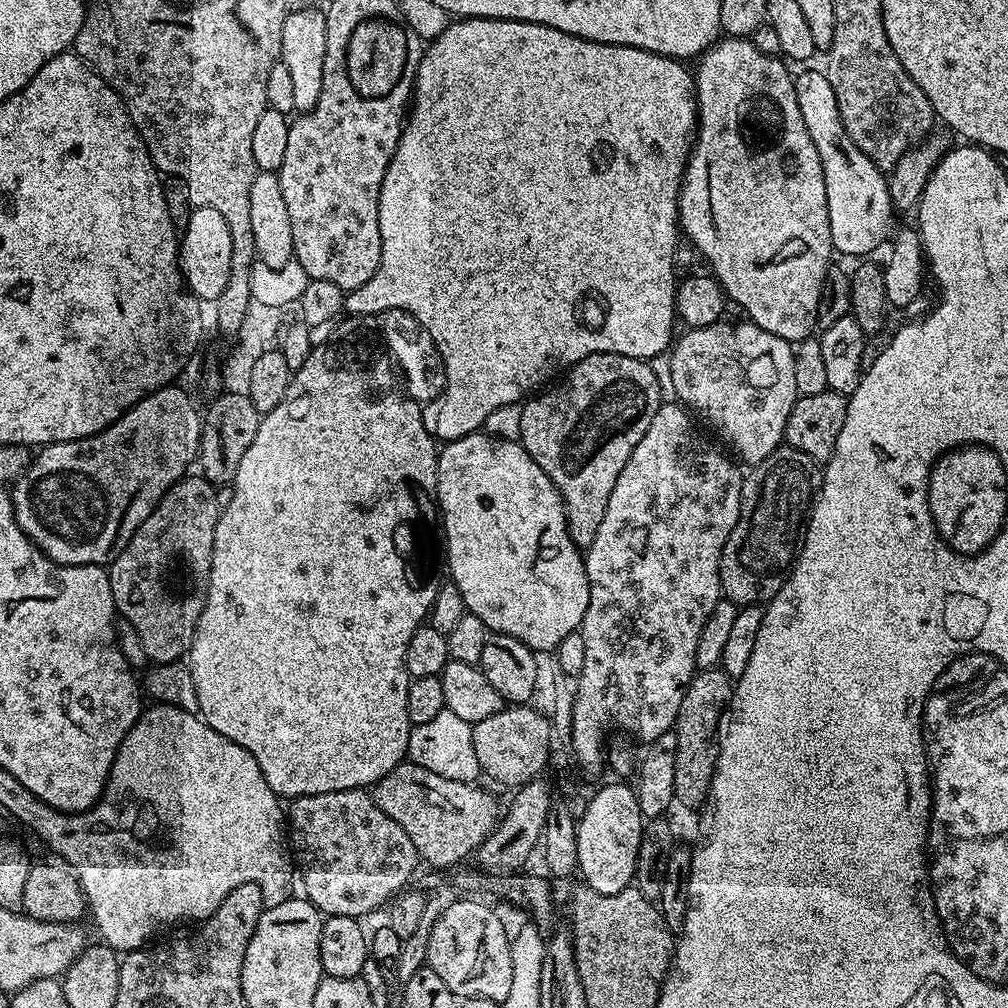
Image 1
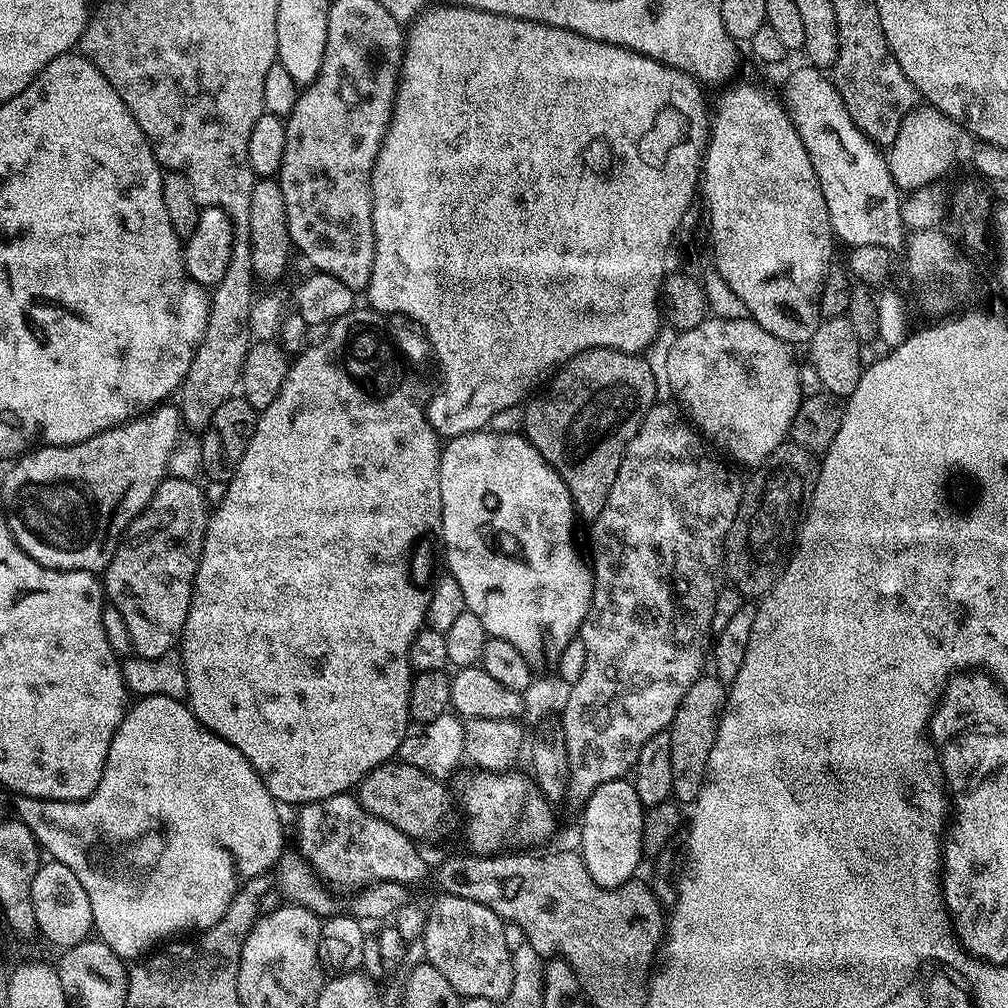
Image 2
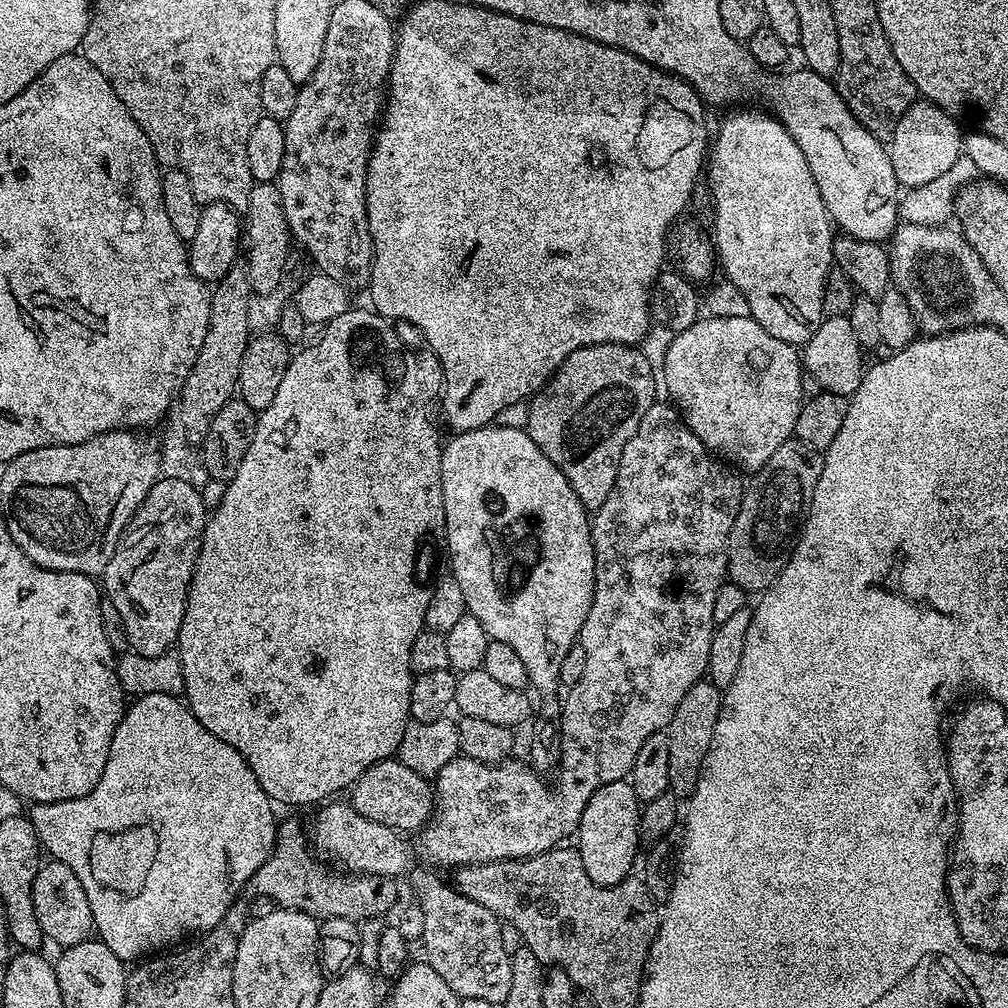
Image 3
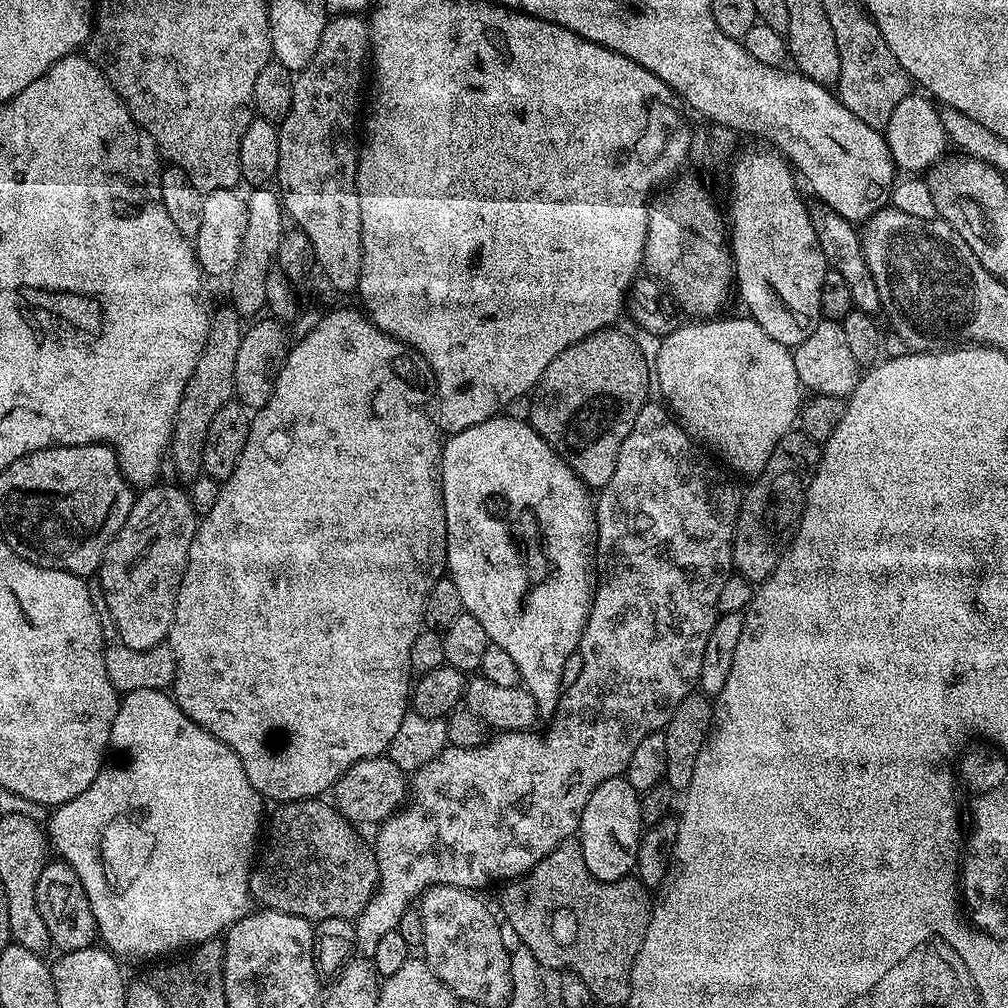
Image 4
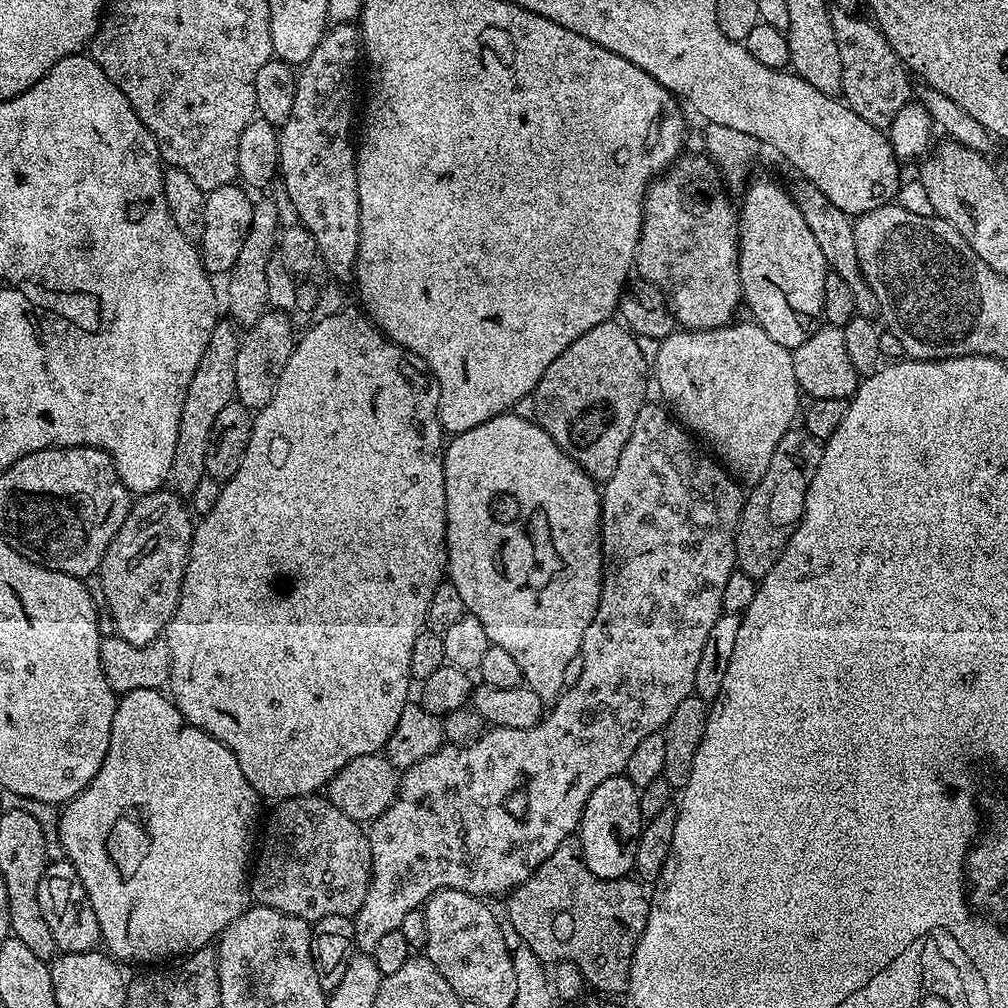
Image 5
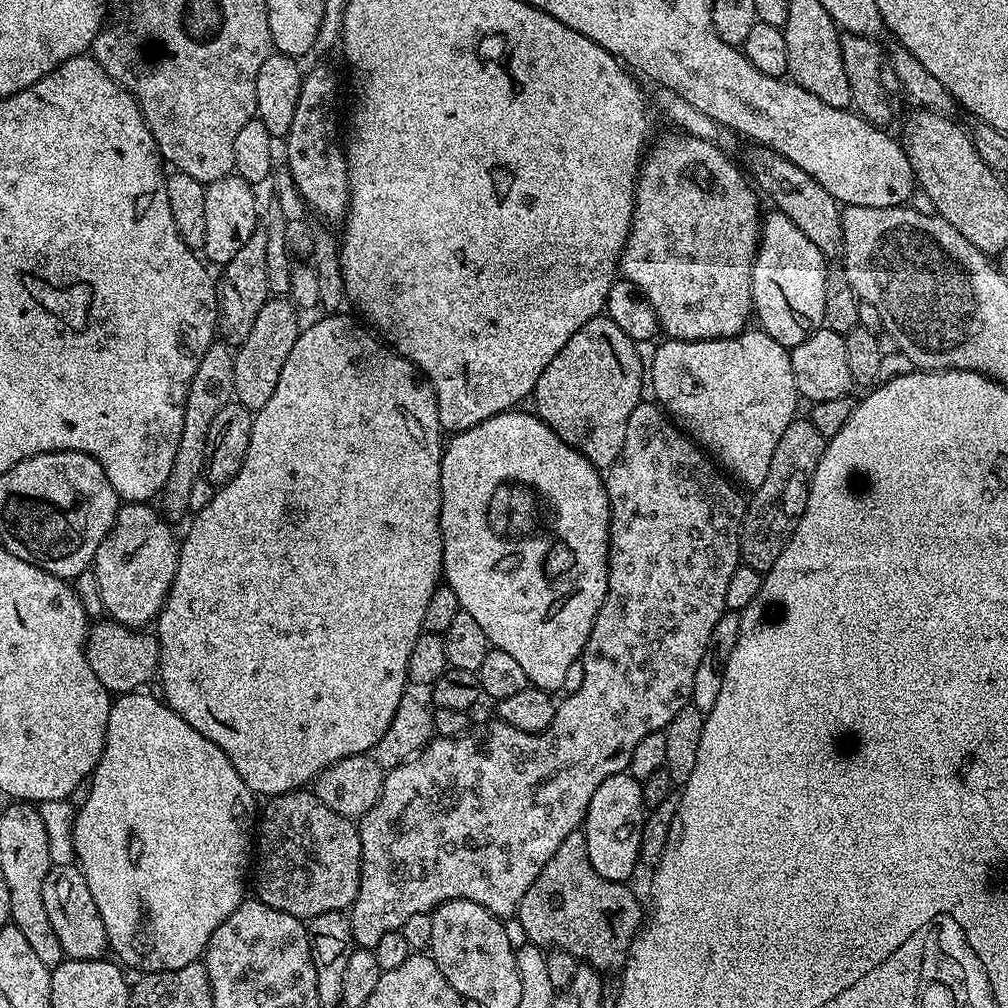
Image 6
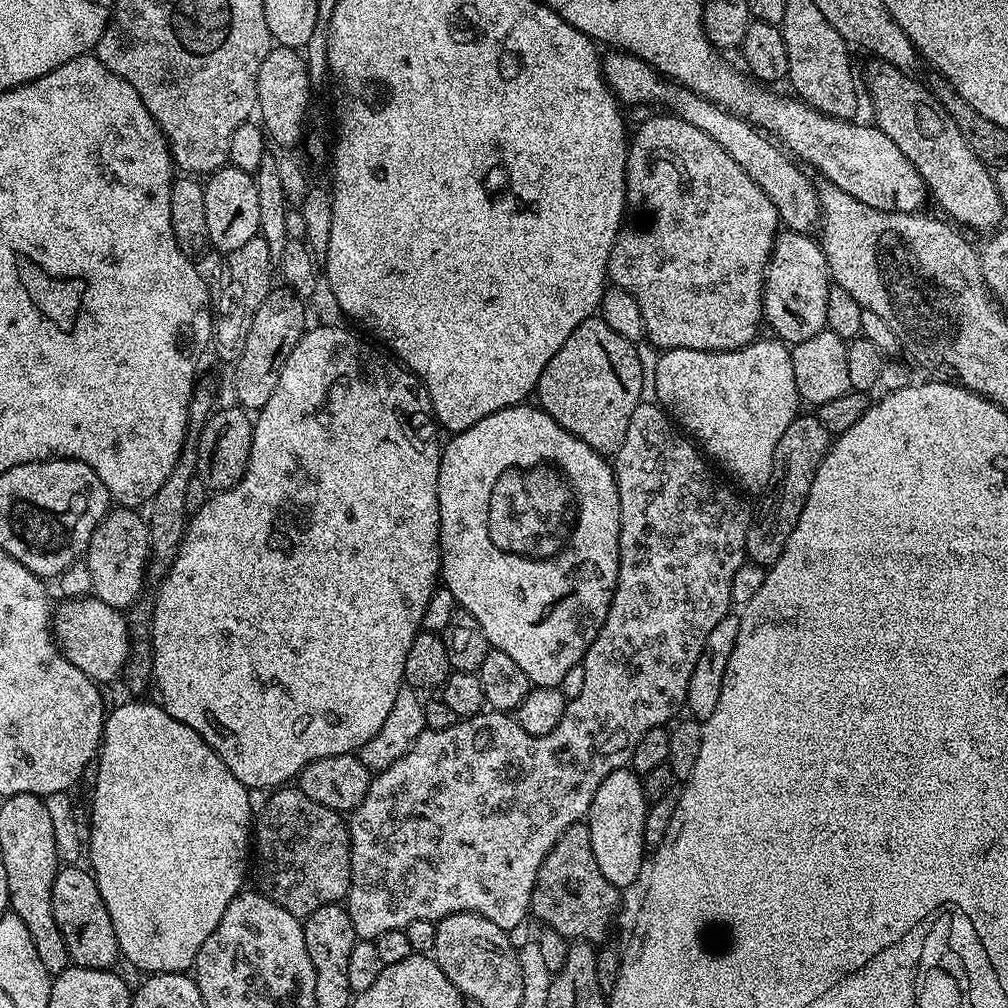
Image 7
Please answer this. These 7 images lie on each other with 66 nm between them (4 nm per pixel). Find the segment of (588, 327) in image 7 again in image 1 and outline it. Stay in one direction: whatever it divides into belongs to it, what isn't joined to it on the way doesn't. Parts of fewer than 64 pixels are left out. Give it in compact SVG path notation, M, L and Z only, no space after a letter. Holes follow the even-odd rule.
M609 352L590 354L582 358L567 369L563 379L556 383L545 387L524 404L519 443L524 445L530 458L534 458L538 466L542 466L550 482L554 482L554 486L560 490L570 538L576 543L577 548L587 550L590 542L594 542L594 534L598 534L598 526L606 514L610 490L614 490L614 482L618 482L622 466L630 462L634 446L642 442L642 434L646 434L654 414L658 414L662 397L658 378L654 378L654 370L649 361L626 358L622 354Z

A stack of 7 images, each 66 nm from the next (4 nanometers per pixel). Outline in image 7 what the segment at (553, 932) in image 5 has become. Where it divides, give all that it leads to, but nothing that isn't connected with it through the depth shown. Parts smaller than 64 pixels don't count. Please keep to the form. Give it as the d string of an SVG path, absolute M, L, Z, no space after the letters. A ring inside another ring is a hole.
M581 822L579 824L572 824L571 826L569 826L569 828L567 828L566 831L562 834L562 838L558 838L558 842L554 842L554 846L550 850L550 854L546 854L546 858L544 859L544 861L542 862L542 866L538 870L538 878L536 879L536 885L534 886L534 890L532 891L532 907L530 909L530 912L533 917L537 916L537 918L541 920L539 923L543 925L543 927L553 928L553 930L556 931L558 934L562 934L565 940L569 942L587 942L593 946L596 946L599 945L601 942L604 942L599 942L599 940L606 939L608 936L608 931L610 931L612 928L612 919L615 918L616 911L618 911L620 908L620 896L622 896L621 889L615 888L615 886L612 885L610 881L606 878L606 874L602 874L602 870L598 870L598 858L594 858L594 846L590 846L590 830L588 829L587 823Z

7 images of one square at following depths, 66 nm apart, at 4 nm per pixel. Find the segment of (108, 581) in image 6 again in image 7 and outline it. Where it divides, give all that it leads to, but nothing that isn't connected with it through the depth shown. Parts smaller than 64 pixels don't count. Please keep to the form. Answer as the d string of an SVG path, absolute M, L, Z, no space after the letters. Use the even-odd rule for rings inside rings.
M113 507L94 530L86 553L94 596L119 610L131 609L141 599L151 554L147 519L131 508Z

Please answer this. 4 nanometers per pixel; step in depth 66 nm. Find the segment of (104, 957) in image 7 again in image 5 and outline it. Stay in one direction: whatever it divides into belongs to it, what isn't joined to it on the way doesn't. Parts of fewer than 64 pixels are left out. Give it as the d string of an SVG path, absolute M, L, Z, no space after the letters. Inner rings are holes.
M67 859L49 863L42 874L42 882L38 882L38 906L42 906L42 918L46 918L61 953L90 952L101 943L98 914L94 914L94 906L90 906L82 878L78 878L74 866Z

